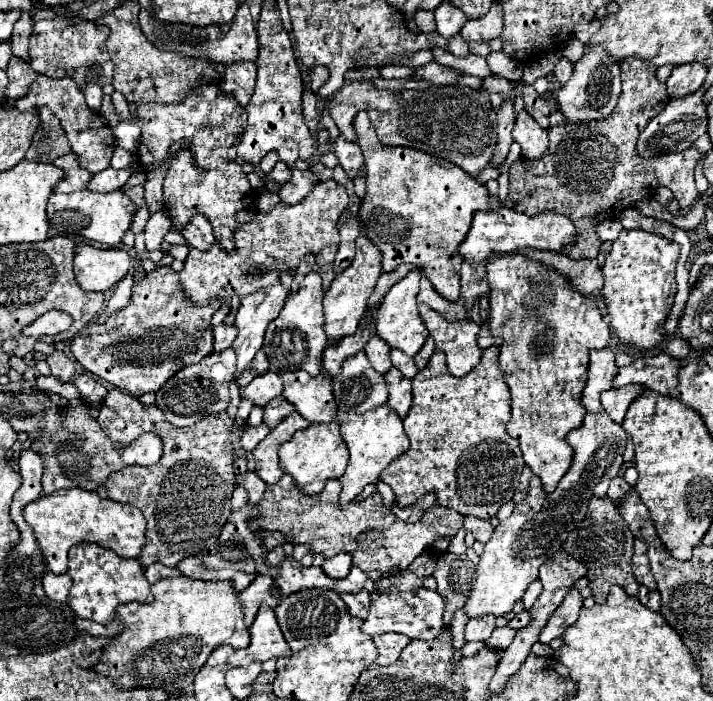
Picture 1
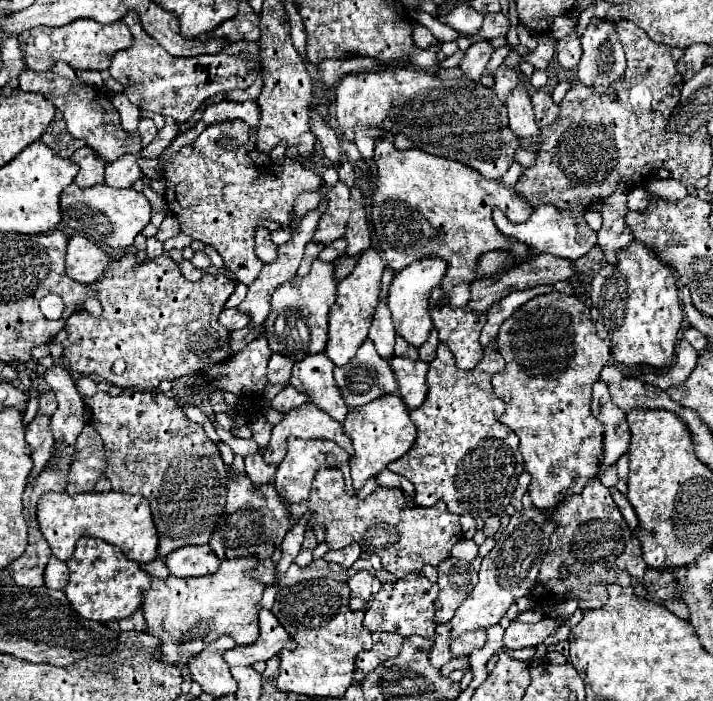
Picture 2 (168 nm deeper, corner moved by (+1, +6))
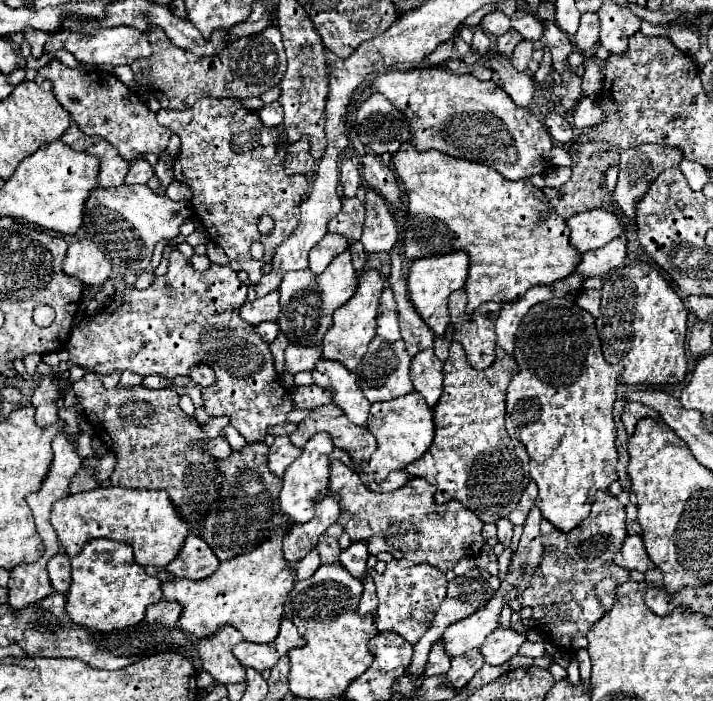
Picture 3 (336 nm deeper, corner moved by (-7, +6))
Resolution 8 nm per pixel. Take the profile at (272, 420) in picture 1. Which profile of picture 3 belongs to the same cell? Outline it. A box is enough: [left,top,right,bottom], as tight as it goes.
[292,385,330,409]

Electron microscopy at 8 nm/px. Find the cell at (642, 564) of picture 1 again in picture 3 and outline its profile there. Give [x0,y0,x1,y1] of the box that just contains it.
[614,535,656,573]

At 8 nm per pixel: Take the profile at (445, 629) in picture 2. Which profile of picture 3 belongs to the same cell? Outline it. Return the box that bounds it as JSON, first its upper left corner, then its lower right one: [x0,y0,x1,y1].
[426,639,450,675]

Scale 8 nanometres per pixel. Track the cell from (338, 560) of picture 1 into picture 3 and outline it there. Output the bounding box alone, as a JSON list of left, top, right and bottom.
[340,541,368,579]

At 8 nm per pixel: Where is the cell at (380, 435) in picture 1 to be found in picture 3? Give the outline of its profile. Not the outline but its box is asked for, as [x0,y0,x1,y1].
[366,391,434,483]

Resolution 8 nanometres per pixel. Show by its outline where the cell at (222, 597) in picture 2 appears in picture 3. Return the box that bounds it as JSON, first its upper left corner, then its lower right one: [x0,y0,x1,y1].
[162,531,294,643]

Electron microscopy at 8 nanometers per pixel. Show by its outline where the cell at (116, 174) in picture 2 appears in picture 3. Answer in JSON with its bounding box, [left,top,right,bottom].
[124,159,154,185]

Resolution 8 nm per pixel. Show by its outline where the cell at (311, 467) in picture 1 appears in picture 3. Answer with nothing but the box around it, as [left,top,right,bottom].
[280,433,334,523]

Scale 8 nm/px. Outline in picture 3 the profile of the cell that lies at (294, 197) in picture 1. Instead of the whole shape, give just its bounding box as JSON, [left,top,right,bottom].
[156,97,308,283]

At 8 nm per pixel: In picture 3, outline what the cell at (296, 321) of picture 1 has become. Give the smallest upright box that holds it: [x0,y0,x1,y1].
[276,251,358,347]

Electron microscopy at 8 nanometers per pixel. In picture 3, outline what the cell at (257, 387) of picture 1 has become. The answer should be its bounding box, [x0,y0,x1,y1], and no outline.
[284,345,322,375]

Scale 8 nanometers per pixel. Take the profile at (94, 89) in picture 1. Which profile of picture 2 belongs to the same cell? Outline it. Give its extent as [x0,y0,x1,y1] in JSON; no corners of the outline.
[78,71,104,87]

